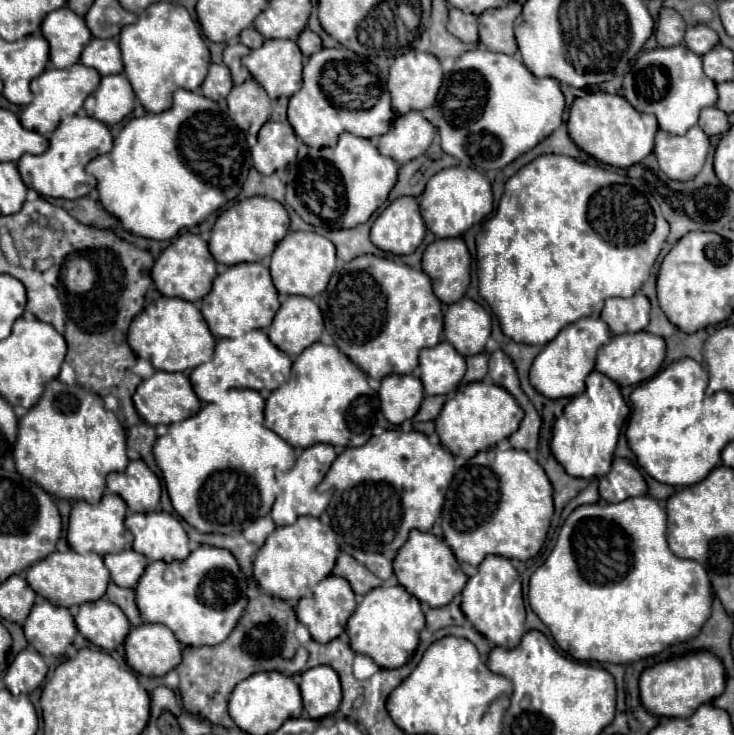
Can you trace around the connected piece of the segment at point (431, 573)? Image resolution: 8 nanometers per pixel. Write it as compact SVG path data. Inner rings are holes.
M421 530L409 532L405 546L401 546L401 550L395 556L393 570L395 570L399 584L405 586L405 590L409 590L419 602L425 602L431 608L447 606L457 594L461 594L467 582L465 572L461 570L457 558L449 550L445 540L431 532L421 532Z

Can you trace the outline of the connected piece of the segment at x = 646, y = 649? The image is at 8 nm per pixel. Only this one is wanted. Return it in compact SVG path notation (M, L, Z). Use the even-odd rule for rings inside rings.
M653 496L627 498L619 504L595 502L575 508L561 526L557 544L529 580L529 604L551 630L557 646L581 662L627 664L649 658L675 642L699 634L711 614L711 582L707 570L675 556L665 540L667 514Z

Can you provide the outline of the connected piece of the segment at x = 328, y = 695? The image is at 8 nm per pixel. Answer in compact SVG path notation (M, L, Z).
M315 666L303 672L299 688L309 718L325 718L341 704L339 676L331 666Z

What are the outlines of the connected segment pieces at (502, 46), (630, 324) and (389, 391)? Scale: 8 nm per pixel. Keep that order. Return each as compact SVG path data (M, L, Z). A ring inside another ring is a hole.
M521 4L485 10L479 16L479 42L491 52L515 54L517 42L513 36L513 22L521 14Z
M637 292L631 298L607 298L601 318L607 322L613 334L627 334L645 330L649 324L651 304L643 292Z
M389 374L381 380L381 388L379 388L381 410L385 418L395 426L399 426L403 420L413 418L423 398L425 398L425 392L423 392L421 380L413 374L407 374L407 376Z

